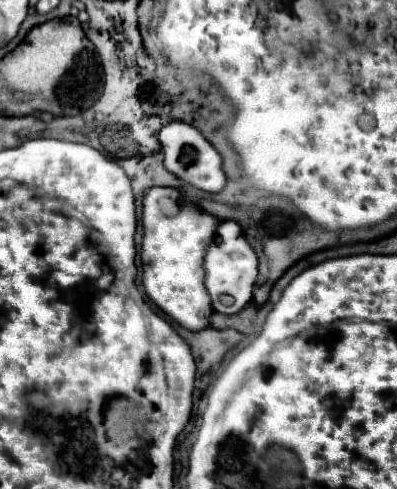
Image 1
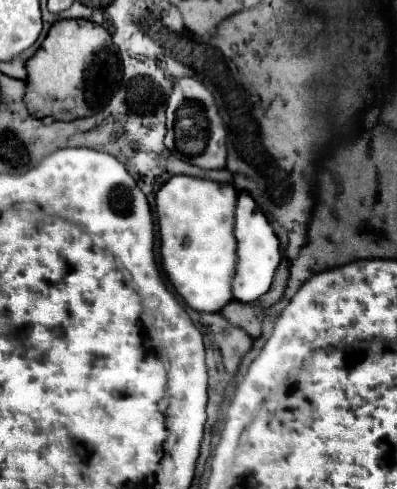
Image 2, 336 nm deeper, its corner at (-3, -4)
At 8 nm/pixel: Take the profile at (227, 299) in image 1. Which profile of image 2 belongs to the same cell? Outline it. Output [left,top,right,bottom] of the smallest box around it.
[233,194,281,302]

